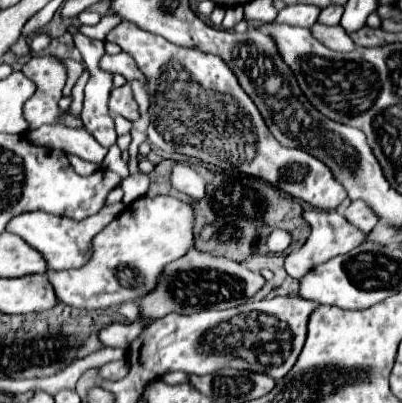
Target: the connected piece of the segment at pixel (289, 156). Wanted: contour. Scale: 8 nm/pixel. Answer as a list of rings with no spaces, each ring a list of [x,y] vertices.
[[[122,20],[112,29],[106,40],[116,43],[123,52],[130,54],[148,78],[148,140],[154,148],[164,152],[180,152],[226,172],[262,178],[278,190],[306,200],[318,210],[334,210],[346,198],[344,186],[334,178],[332,170],[324,162],[304,150],[288,150],[274,140],[274,136],[270,136],[258,108],[250,96],[242,92],[234,72],[226,68],[222,58],[176,46],[128,20]]]

